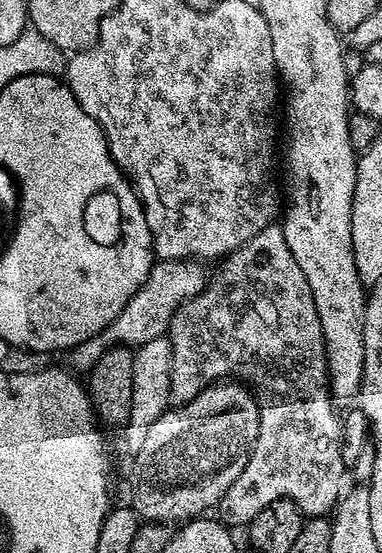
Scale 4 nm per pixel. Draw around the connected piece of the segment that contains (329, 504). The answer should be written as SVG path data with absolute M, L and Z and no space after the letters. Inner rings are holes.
M272 225L261 229L248 243L231 252L222 260L223 268L219 271L219 276L212 278L207 287L197 297L193 297L187 303L179 308L179 312L171 318L169 328L169 338L171 348L173 349L173 369L171 370L171 403L182 405L193 401L202 393L206 387L210 387L220 381L234 379L246 384L252 388L257 387L259 408L259 429L257 441L251 450L250 459L246 462L245 469L240 477L237 477L233 485L229 487L217 504L217 515L220 522L229 527L233 525L246 526L251 522L257 513L261 513L266 505L273 501L281 499L291 499L297 505L300 512L308 518L322 518L328 516L338 504L343 488L343 474L346 474L347 468L344 465L344 459L341 457L341 445L343 444L342 420L337 415L336 404L327 407L328 399L332 398L330 390L330 375L327 373L327 350L325 341L321 333L321 321L317 317L317 305L313 301L313 293L309 289L309 281L305 273L301 273L301 265L293 261L293 253L289 253L289 245L285 245L285 233L282 226Z

